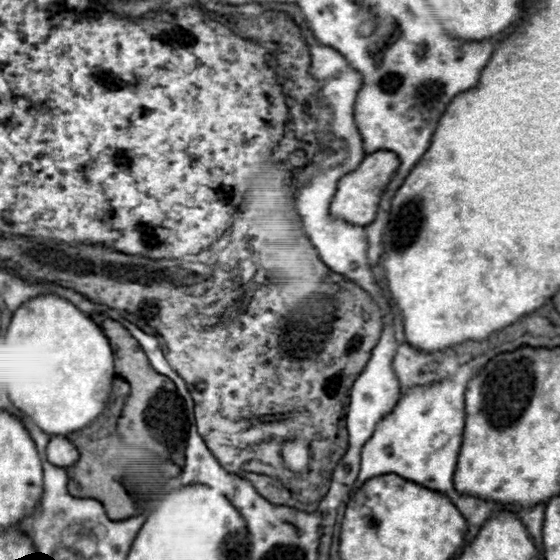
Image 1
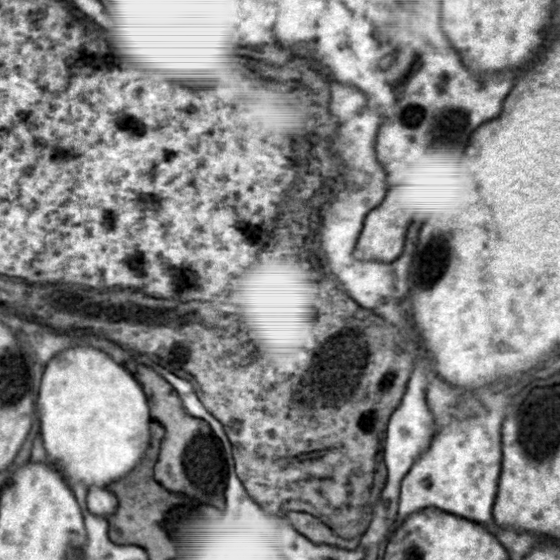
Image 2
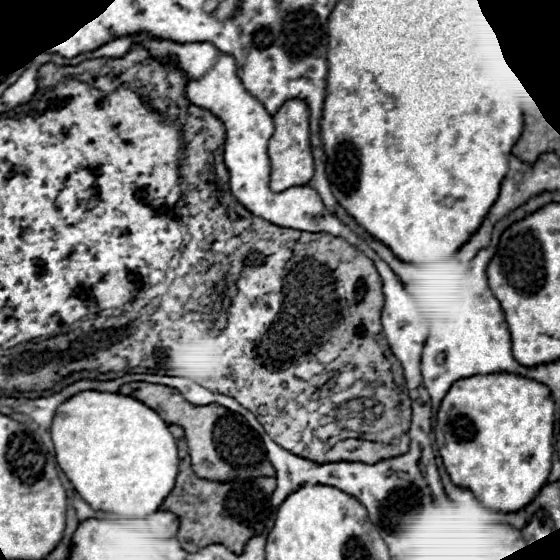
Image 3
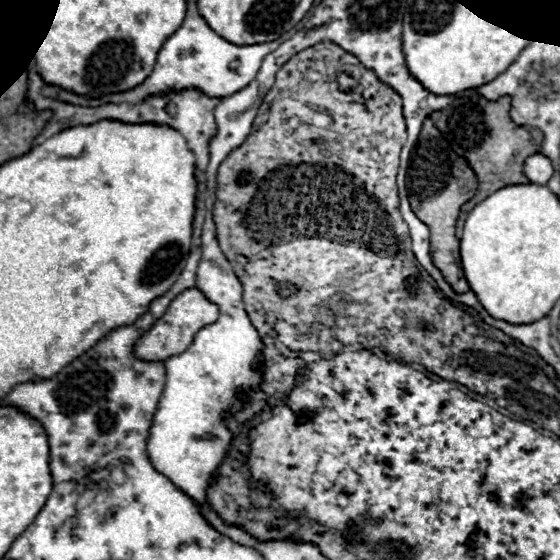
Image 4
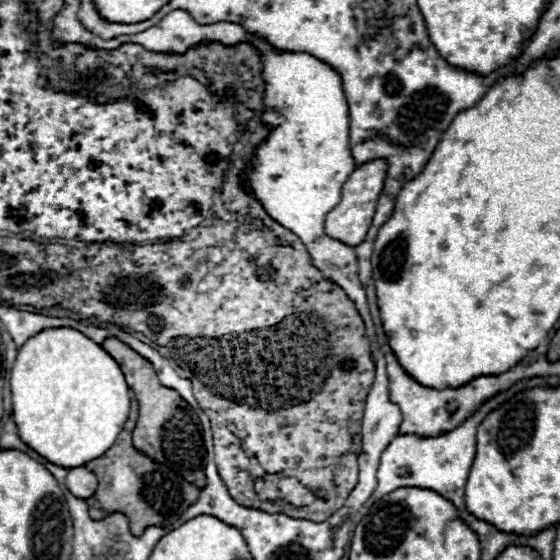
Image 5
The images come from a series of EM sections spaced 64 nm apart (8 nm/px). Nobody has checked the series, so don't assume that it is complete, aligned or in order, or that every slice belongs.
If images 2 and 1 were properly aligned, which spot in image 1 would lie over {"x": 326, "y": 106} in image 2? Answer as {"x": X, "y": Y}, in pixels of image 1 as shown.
{"x": 304, "y": 69}

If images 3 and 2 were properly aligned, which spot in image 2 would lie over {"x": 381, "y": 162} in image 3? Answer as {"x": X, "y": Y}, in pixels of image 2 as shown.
{"x": 460, "y": 282}

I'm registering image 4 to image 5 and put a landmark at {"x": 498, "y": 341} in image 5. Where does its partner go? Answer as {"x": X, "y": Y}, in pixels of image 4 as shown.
{"x": 99, "y": 144}

